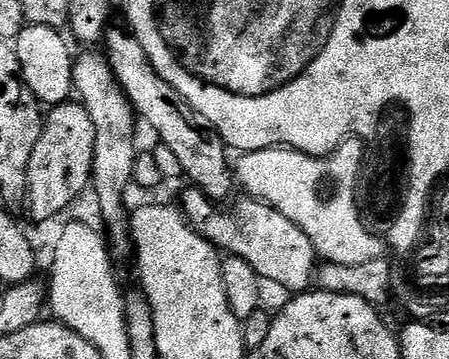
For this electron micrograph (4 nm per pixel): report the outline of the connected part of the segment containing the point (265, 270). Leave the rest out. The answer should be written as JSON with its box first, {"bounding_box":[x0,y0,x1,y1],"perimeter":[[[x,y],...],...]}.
{"bounding_box":[183,187,317,295],"perimeter":[[[187,187],[183,193],[183,216],[210,245],[224,254],[245,259],[264,282],[272,281],[288,289],[288,294],[298,295],[312,288],[317,277],[317,254],[309,235],[305,235],[291,217],[281,215],[281,211],[250,195],[243,195],[232,213],[223,208],[227,207],[210,201],[200,189]]]}

